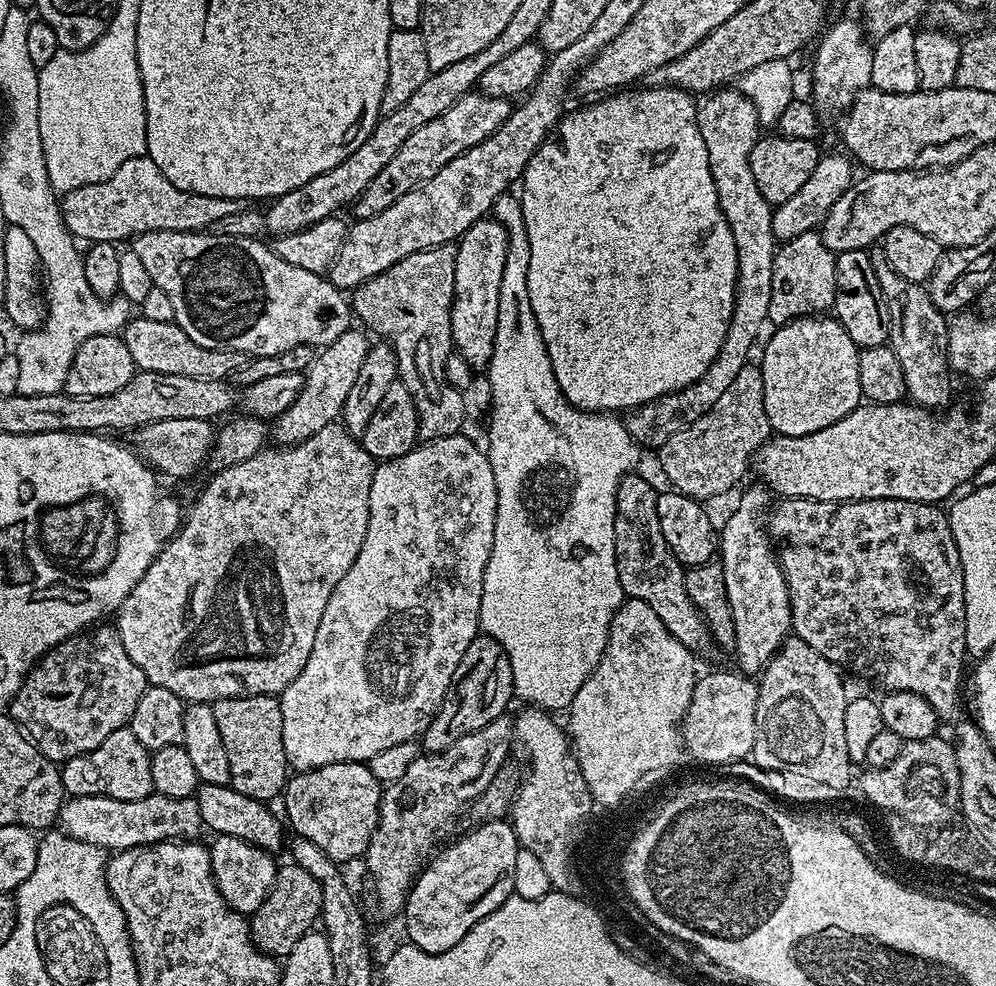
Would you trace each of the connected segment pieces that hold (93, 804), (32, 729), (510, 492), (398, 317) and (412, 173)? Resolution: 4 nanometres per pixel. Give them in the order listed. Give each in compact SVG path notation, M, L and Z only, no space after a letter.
M155 794L133 800L74 796L65 799L64 805L60 807L58 824L65 836L90 842L113 853L124 852L143 844L157 844L163 840L196 840L199 832L205 831L196 799L191 796L166 798Z
M92 626L83 632L77 632L76 635L66 638L56 648L50 648L44 656L41 656L28 671L27 678L22 682L22 686L16 691L12 697L10 705L10 715L21 728L24 729L29 740L39 747L40 753L53 762L63 762L74 758L78 754L86 754L93 752L98 746L102 746L102 742L106 742L106 738L110 738L110 734L114 734L114 730L119 728L127 728L131 725L132 715L134 714L134 706L138 706L138 698L142 698L142 694L150 685L146 674L142 674L142 670L138 670L138 666L134 666L134 662L130 662L130 654L126 654L126 646L122 646L122 638L116 633L115 627L100 628L104 626Z
M512 194L498 197L492 207L491 215L506 230L508 249L506 250L506 267L502 269L502 286L498 286L498 326L494 334L494 354L486 369L488 388L492 391L492 417L488 420L486 451L490 466L494 470L494 486L498 490L498 510L494 522L494 546L490 546L490 558L486 562L486 572L482 578L480 632L494 638L494 642L498 642L502 650L506 650L506 658L510 658L515 695L519 699L521 696L525 705L545 710L557 710L556 708L568 710L571 709L574 702L574 694L582 690L582 682L586 682L588 675L599 666L608 641L610 622L626 599L622 590L622 582L618 582L618 566L614 550L616 488L620 485L621 478L629 475L635 469L632 467L639 462L642 448L628 432L628 427L625 426L623 419L602 412L584 412L580 408L575 408L562 394L558 386L558 378L554 378L546 342L534 318L534 306L530 306L530 286L526 286L526 274L530 270L530 238L526 238L526 222L522 218L522 206L519 199Z
M455 243L418 250L350 292L350 308L355 315L357 312L364 320L389 320L392 323L390 343L396 352L396 374L406 390L410 390L410 398L414 398L421 441L457 435L464 424L465 393L444 379L441 365L432 357L451 353L454 348L452 303L455 261Z
M473 90L458 98L458 102L450 106L446 114L438 114L438 118L433 118L430 122L426 122L426 126L414 130L414 134L410 134L410 138L402 142L398 154L394 154L394 158L390 158L390 162L382 166L381 172L374 177L374 182L370 182L370 186L366 186L360 199L355 201L355 219L365 220L374 218L374 214L382 214L382 210L386 210L386 206L394 206L394 202L398 202L402 194L410 194L414 186L422 186L422 182L434 178L434 174L438 174L438 170L442 170L446 162L454 162L458 154L490 138L490 134L494 134L494 130L498 130L498 126L506 122L512 109L513 105L509 101L485 96L479 90Z

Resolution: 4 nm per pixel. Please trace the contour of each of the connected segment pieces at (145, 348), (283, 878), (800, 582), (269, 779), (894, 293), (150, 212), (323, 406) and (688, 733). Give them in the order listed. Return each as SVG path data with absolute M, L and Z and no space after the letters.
M129 319L122 332L122 339L130 350L130 358L134 358L137 369L141 372L157 372L158 374L182 374L190 378L210 378L211 380L227 380L241 363L241 353L227 348L207 348L198 346L174 322L168 324L164 320Z
M285 862L285 864L281 863L276 869L275 886L272 887L270 894L262 902L262 906L258 906L258 910L253 912L250 917L252 940L261 952L276 954L279 948L281 948L281 950L287 950L298 942L298 938L302 938L307 932L313 931L314 924L312 924L312 919L315 921L322 910L323 886L322 884L316 883L314 874L302 870L302 866L298 866L291 862Z
M784 498L779 502L781 504L776 509L773 507L767 513L766 527L775 551L778 553L780 569L784 572L784 577L786 578L786 586L790 594L790 606L792 607L792 632L795 636L802 642L806 642L806 646L814 646L814 650L818 650L818 654L822 654L822 658L826 658L831 664L836 665L837 669L843 670L845 673L847 673L846 671L853 672L854 675L861 676L864 680L873 680L878 687L884 688L880 690L883 690L885 693L913 692L914 694L918 694L922 698L926 698L926 702L930 702L930 706L934 706L937 717L944 718L944 716L950 715L955 710L956 703L960 700L960 675L964 672L964 660L966 661L966 602L964 601L962 562L958 558L958 546L954 542L954 534L948 525L947 515L943 511L939 512L939 507L936 504L923 504L922 502L914 502L913 500L846 500L835 504L831 500Z
M275 696L222 698L212 704L222 743L230 757L230 787L261 802L272 802L290 779L286 750L282 746L282 710Z
M873 247L870 255L874 274L878 274L878 286L882 286L882 298L886 298L886 310L890 310L892 329L888 338L892 353L902 366L907 399L921 408L943 409L949 403L948 395L952 392L952 384L948 381L949 317L938 306L934 306L924 284L915 284L910 282L910 278L902 278L902 274L890 266L883 247Z
M147 156L130 158L102 182L82 186L62 196L64 226L77 241L88 240L92 244L110 244L131 241L144 232L199 232L211 229L218 218L234 214L242 206L241 201L230 198L210 198L206 194L194 194L178 190L152 159Z
M349 330L325 348L319 349L312 359L312 365L304 373L304 385L298 398L271 425L271 439L277 440L275 443L280 446L301 444L303 440L310 438L310 434L318 434L322 426L337 423L344 411L346 394L350 394L350 389L358 379L358 370L362 370L362 362L369 347L370 340L362 333Z
M708 672L705 676L703 673L697 679L690 706L684 715L683 747L687 755L689 752L704 764L732 764L743 756L751 757L756 746L758 684L755 679L732 672Z

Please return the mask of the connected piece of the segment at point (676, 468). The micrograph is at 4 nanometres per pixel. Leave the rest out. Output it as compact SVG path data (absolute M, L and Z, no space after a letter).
M746 366L738 370L734 382L730 382L730 387L718 397L714 406L710 406L710 410L706 410L706 414L702 414L702 418L679 428L677 432L670 434L670 438L666 438L666 442L658 450L660 468L675 491L691 496L694 500L708 502L711 496L720 496L723 492L730 491L743 478L744 471L747 468L749 471L760 445L765 444L772 435L772 427L766 418L762 374L759 367Z

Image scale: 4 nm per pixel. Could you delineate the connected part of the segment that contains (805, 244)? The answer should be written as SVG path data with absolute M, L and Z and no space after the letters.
M819 231L798 234L798 238L783 241L774 258L774 278L770 282L768 320L773 325L789 324L799 316L824 314L836 303L836 257L823 244Z

